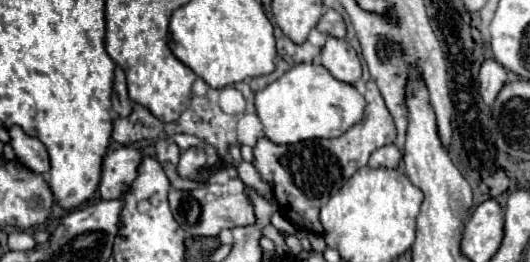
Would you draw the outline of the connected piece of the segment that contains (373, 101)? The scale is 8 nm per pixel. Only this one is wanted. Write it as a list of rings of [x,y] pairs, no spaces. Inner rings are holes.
[[[373,80],[367,82],[365,102],[365,118],[361,124],[351,126],[337,138],[315,138],[297,144],[275,144],[269,138],[259,138],[253,148],[253,166],[257,168],[261,180],[273,188],[281,214],[307,232],[323,234],[323,226],[319,222],[321,206],[327,204],[331,194],[337,192],[343,182],[355,174],[355,170],[367,166],[373,150],[395,142],[393,118]]]

